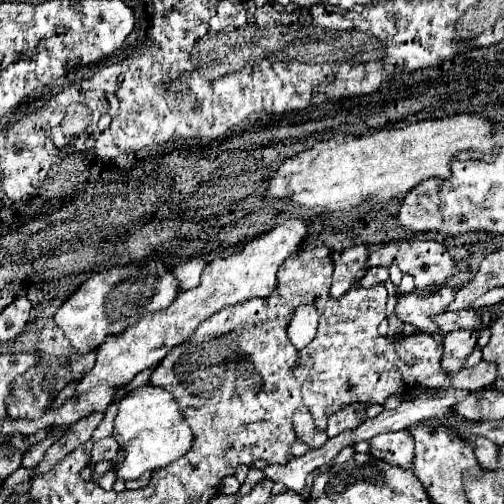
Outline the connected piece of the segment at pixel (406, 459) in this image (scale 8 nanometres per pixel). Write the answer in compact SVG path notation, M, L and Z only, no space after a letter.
M387 431L375 435L371 441L371 457L381 459L393 467L403 467L407 471L413 469L415 459L415 441L409 431Z

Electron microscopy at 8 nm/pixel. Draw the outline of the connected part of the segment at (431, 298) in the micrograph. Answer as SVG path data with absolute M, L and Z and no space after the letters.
M441 287L427 297L409 293L409 295L399 297L395 313L399 315L401 321L411 323L417 329L421 329L433 337L439 337L439 335L443 335L443 331L433 321L433 317L439 313L445 313L453 299L455 299L455 291L451 287Z

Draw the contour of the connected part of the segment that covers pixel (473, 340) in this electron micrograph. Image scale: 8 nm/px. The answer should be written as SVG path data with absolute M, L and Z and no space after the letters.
M453 331L447 333L443 339L443 357L441 357L441 371L449 373L449 371L459 371L467 357L471 355L473 347L477 345L477 333L475 331Z

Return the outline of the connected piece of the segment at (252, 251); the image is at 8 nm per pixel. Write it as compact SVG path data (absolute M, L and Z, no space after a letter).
M289 219L273 227L263 237L247 243L239 253L211 261L201 275L201 283L195 289L189 289L189 293L179 293L177 299L167 309L157 313L147 313L139 323L129 327L125 333L109 337L97 349L97 361L93 369L83 375L79 383L79 393L91 391L101 381L109 385L129 383L139 371L157 365L175 345L187 341L197 329L197 325L209 319L213 313L251 297L267 297L277 285L279 265L299 249L305 235L307 235L307 223L303 219Z

